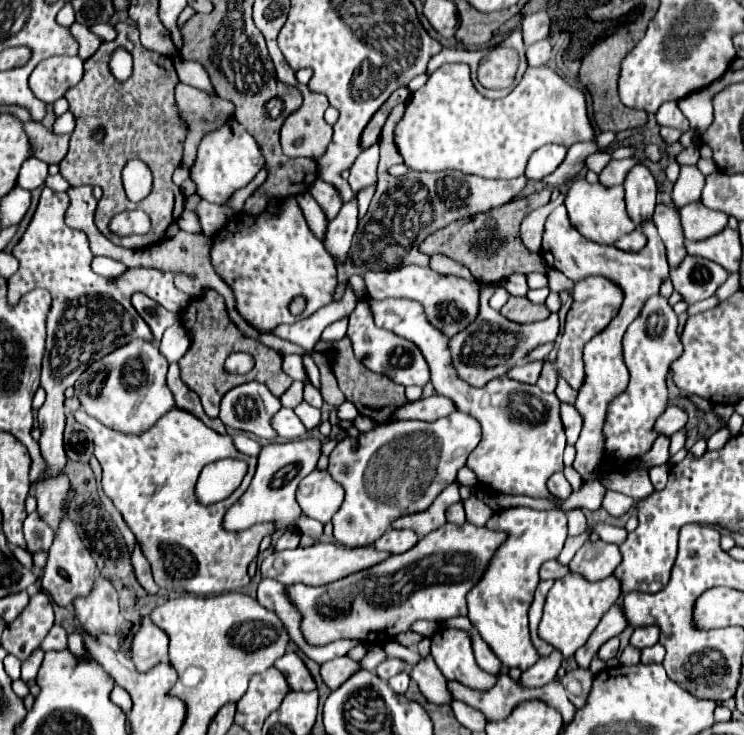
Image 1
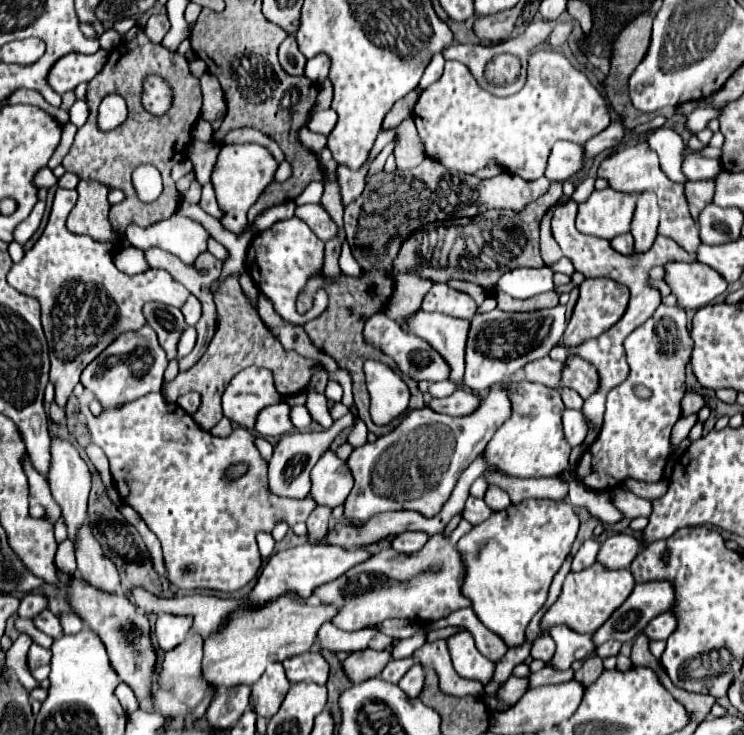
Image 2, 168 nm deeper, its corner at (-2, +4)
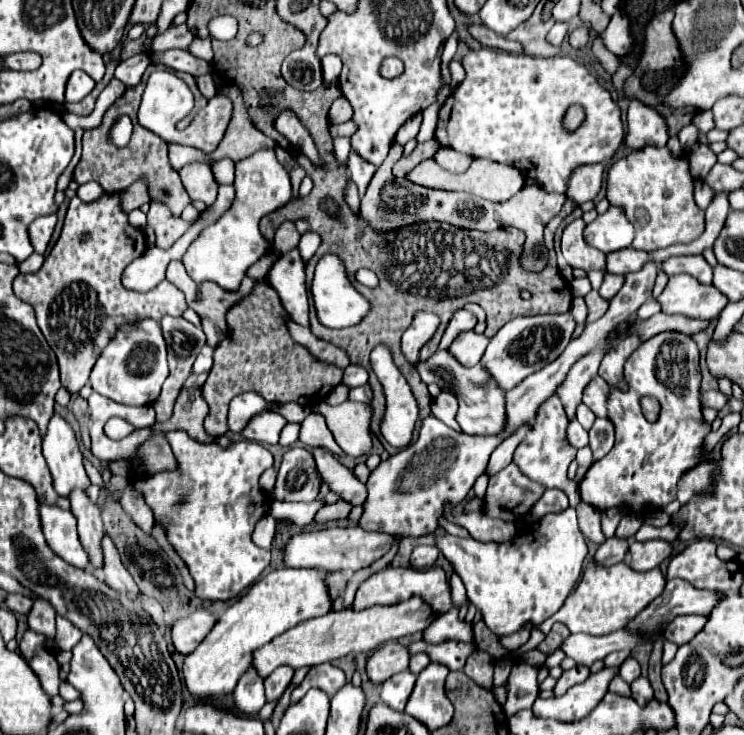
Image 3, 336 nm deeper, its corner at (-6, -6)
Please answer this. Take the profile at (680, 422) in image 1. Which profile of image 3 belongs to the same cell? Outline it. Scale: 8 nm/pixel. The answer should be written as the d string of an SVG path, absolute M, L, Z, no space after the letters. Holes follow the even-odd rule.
M708 390L708 392L702 392L702 404L704 406L712 406L716 410L722 410L728 402L728 396L722 394L720 390Z

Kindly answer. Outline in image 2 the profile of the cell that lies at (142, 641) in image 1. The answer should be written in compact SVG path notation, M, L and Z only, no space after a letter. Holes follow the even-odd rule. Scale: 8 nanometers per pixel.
M160 614L156 620L156 626L154 626L158 646L164 652L168 652L170 648L180 644L188 636L190 626L192 626L192 622L188 618L172 616L172 614Z

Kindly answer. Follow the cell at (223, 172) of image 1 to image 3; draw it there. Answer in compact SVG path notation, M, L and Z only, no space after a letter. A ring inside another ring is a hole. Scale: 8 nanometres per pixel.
M260 150L254 156L236 162L234 188L236 198L230 210L226 210L222 218L218 218L214 224L204 228L182 258L190 278L196 284L216 282L218 286L230 292L238 290L248 268L254 262L258 262L268 250L272 250L270 242L258 230L260 218L282 208L282 204L292 200L290 176L286 168L276 160L274 150Z

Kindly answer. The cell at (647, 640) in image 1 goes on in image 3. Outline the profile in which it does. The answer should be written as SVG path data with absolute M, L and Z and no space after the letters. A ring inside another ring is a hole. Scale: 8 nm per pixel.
M690 614L690 616L678 616L674 618L666 630L664 630L664 636L672 642L676 642L678 646L690 642L698 630L702 630L702 626L706 624L706 616L698 616L698 614Z

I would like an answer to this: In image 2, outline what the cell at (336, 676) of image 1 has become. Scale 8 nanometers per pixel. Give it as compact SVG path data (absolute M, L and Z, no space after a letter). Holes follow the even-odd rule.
M360 650L360 652L352 652L348 654L348 658L342 662L344 674L352 684L360 684L372 676L378 676L382 672L382 668L390 662L390 650Z

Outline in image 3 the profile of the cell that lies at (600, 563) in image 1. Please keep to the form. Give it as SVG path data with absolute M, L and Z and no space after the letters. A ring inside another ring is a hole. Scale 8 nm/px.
M666 540L632 542L630 554L628 554L628 564L638 572L646 572L646 570L658 568L670 556L672 556L672 544Z

